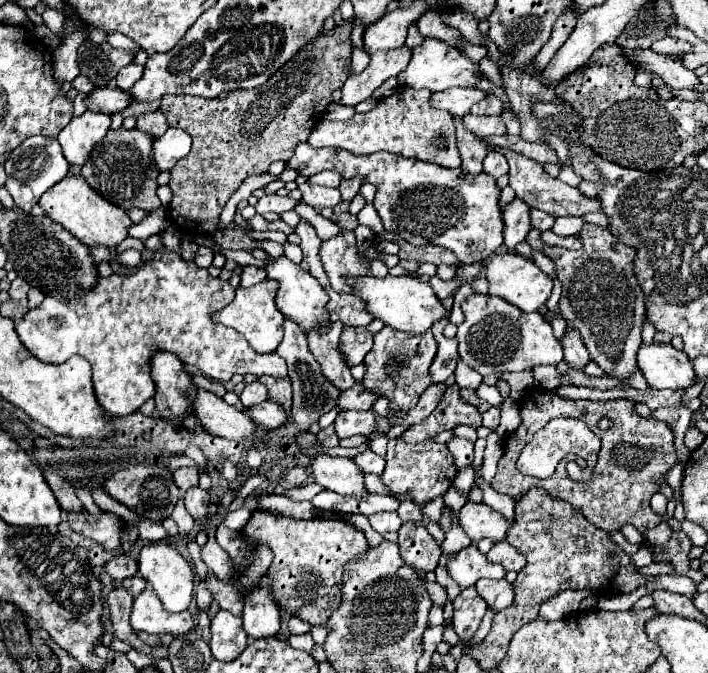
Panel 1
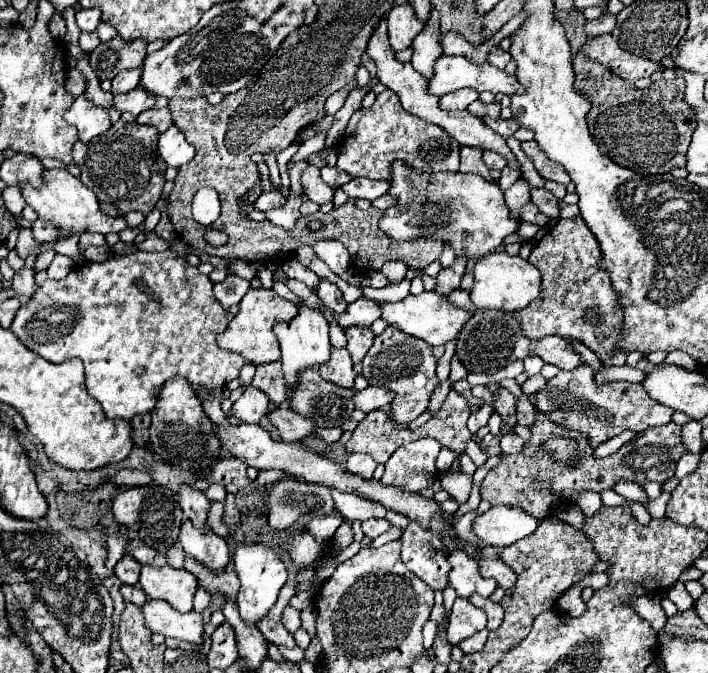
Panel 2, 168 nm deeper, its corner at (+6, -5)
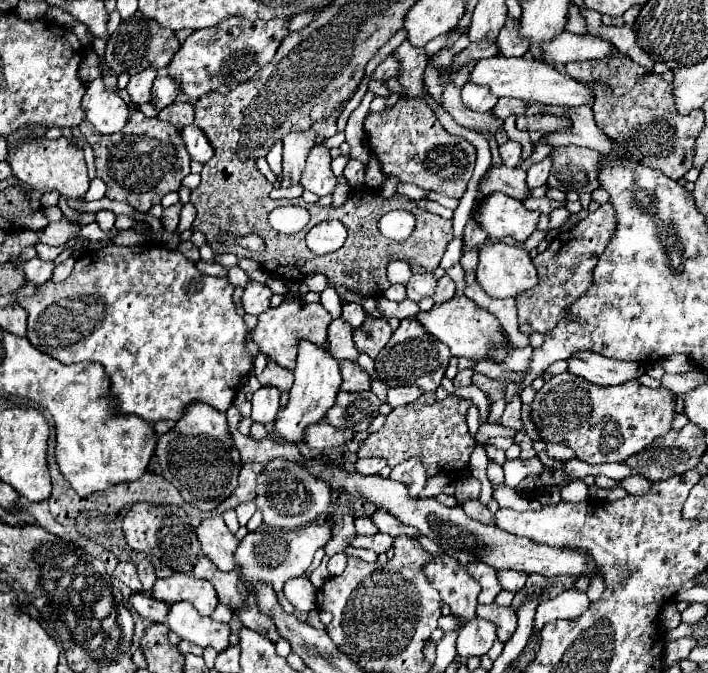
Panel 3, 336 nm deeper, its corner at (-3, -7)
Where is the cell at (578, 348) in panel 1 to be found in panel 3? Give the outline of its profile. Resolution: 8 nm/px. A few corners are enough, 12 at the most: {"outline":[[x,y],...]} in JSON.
{"outline":[[545,381],[531,415],[581,461],[625,461],[671,431],[675,393]]}

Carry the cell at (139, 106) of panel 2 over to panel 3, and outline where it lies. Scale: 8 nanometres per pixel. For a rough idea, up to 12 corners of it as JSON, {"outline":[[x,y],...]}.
{"outline":[[159,73],[151,103],[161,111],[171,105],[181,89],[169,75]]}

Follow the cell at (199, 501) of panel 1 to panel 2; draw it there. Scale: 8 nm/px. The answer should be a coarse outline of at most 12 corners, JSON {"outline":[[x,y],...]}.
{"outline":[[190,521],[178,543],[186,557],[210,569],[226,569],[230,547],[216,533]]}

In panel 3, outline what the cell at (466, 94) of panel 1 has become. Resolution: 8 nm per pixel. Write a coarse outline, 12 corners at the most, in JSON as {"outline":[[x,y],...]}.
{"outline":[[461,87],[461,101],[471,111],[491,111],[497,103],[485,87]]}

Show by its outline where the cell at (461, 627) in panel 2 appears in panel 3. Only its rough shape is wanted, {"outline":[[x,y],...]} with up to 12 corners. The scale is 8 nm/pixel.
{"outline":[[473,617],[457,637],[461,657],[485,655],[495,625]]}

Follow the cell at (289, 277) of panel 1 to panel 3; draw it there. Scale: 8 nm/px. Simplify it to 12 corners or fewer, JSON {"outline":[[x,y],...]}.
{"outline":[[299,339],[295,383],[273,429],[291,443],[325,417],[341,383],[325,347]]}

